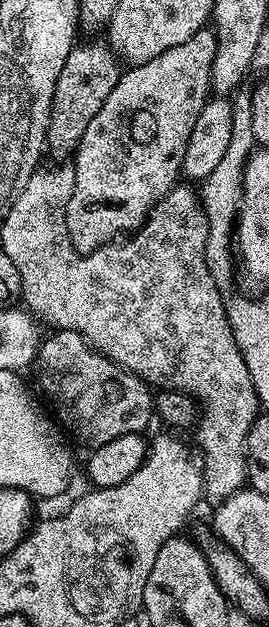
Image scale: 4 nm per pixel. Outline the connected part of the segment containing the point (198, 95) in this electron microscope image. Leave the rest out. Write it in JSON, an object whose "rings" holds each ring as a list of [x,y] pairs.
{"rings":[[[203,28],[196,31],[192,36],[188,36],[188,40],[184,40],[184,44],[176,44],[176,48],[168,48],[168,52],[162,52],[160,56],[153,57],[152,60],[148,60],[142,65],[129,67],[118,78],[118,82],[112,90],[111,95],[104,100],[103,107],[89,121],[88,126],[84,130],[84,136],[81,137],[72,155],[74,191],[68,201],[66,201],[66,227],[68,228],[68,236],[79,254],[91,254],[96,248],[107,246],[112,241],[133,234],[134,231],[144,225],[151,208],[179,181],[180,175],[183,173],[182,164],[185,160],[184,148],[188,148],[188,136],[192,136],[192,124],[196,124],[196,116],[200,116],[200,108],[204,108],[204,104],[208,101],[208,97],[212,92],[210,73],[212,72],[214,57],[216,56],[217,43],[218,38],[214,35],[213,29]]]}

